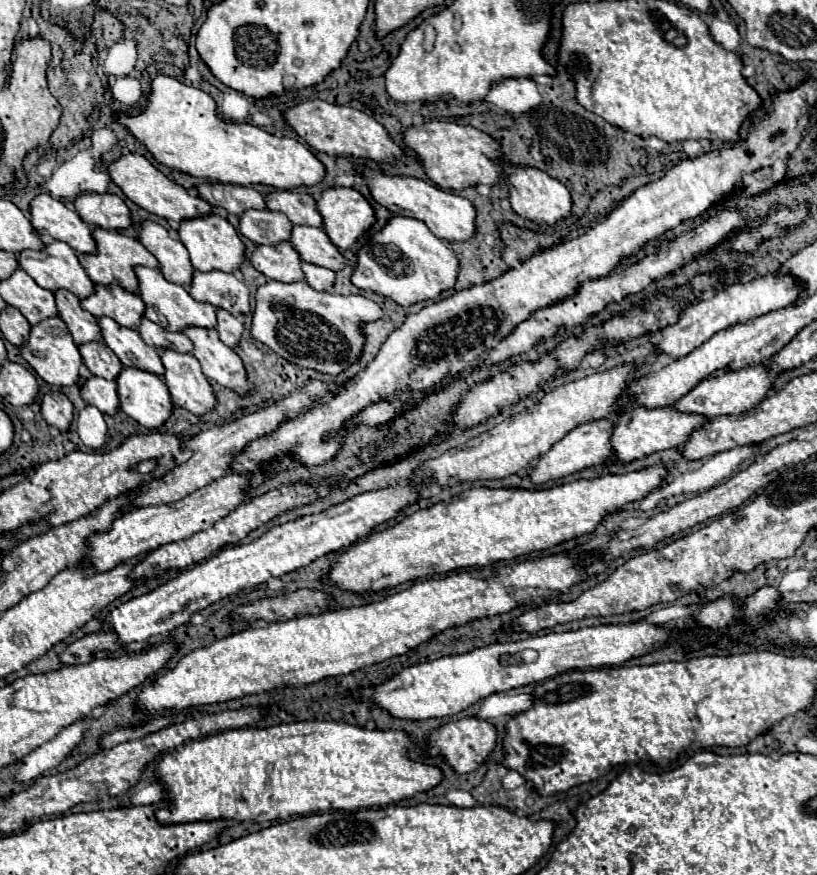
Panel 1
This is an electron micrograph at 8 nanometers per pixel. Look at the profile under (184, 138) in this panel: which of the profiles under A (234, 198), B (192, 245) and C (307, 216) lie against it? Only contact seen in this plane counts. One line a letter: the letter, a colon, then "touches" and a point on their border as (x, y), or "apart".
A: touches (230, 183)
B: apart
C: touches (286, 189)

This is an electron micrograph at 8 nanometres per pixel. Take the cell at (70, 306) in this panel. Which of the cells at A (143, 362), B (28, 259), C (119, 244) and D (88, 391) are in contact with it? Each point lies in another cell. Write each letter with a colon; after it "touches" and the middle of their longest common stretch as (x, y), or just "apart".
A: touches (99, 328)
B: touches (69, 292)
C: apart
D: apart

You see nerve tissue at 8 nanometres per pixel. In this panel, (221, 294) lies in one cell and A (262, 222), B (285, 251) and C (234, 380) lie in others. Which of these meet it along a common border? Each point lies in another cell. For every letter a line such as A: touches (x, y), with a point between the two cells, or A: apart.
A: apart
B: apart
C: apart

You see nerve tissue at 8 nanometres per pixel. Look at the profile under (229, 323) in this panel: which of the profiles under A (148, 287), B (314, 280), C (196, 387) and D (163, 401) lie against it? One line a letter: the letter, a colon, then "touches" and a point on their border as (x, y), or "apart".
A: touches (216, 317)
B: apart
C: apart
D: apart

